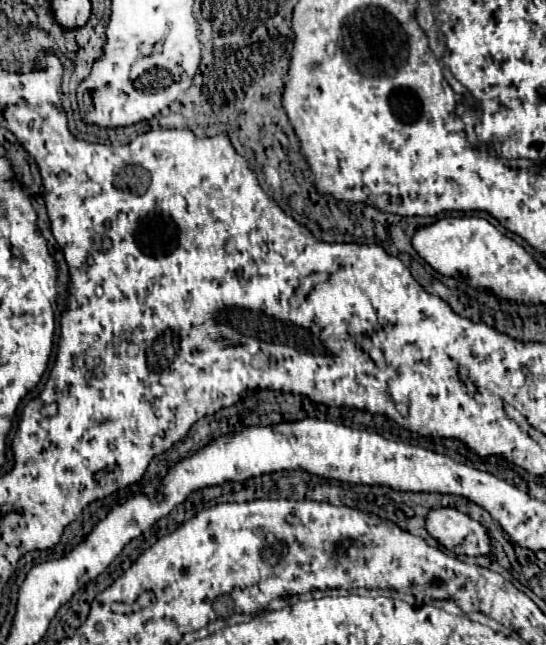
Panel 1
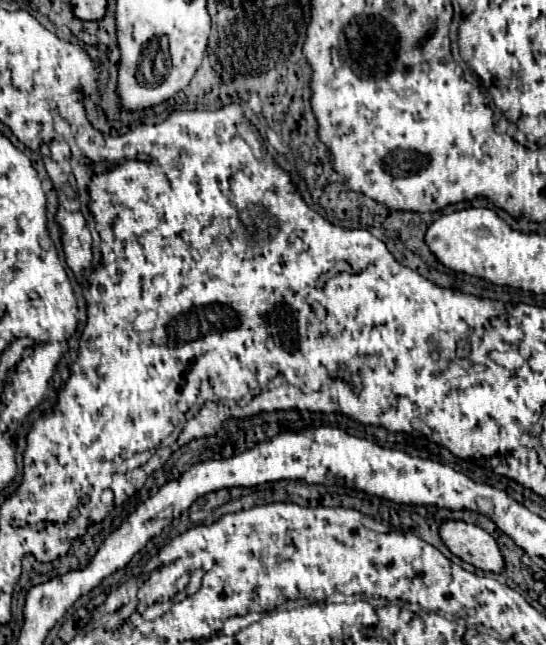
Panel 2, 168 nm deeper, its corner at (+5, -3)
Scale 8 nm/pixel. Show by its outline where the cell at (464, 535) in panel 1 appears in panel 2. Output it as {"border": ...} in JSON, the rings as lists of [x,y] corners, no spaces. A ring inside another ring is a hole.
{"border":[[[444,521],[440,525],[440,537],[450,553],[462,561],[494,573],[504,569],[504,559],[496,541],[474,523]]]}

